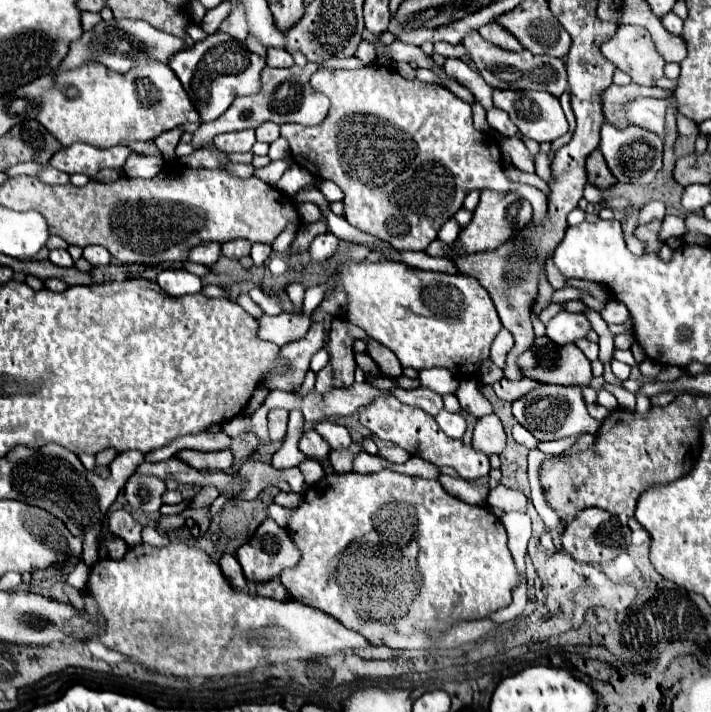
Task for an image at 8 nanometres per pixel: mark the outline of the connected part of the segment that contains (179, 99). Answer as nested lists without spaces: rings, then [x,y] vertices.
[[[98,62],[60,72],[54,88],[42,94],[42,108],[36,120],[44,124],[44,128],[50,130],[62,146],[84,142],[94,148],[152,142],[162,132],[186,122],[200,124],[198,112],[194,110],[188,94],[184,94],[180,80],[172,74],[170,66],[162,62],[136,66],[128,74],[112,72]]]

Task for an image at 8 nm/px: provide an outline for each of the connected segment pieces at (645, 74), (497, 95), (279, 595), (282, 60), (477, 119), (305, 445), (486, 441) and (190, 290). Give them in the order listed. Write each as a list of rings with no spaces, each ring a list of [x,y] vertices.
[[[620,26],[616,36],[604,42],[602,54],[636,84],[652,86],[664,76],[666,62],[656,54],[654,42],[642,26]]]
[[[494,88],[492,94],[494,94],[494,106],[508,112],[510,120],[518,126],[518,130],[524,136],[542,144],[542,142],[554,142],[556,138],[568,132],[568,122],[556,96],[546,92],[534,92],[534,90],[516,92],[516,90],[498,90],[498,88]]]
[[[274,578],[274,580],[270,580],[270,582],[260,582],[260,584],[256,584],[256,594],[258,594],[258,596],[266,596],[266,598],[274,598],[274,600],[278,600],[278,602],[288,600],[288,592],[286,592],[286,588],[280,584],[278,578]]]
[[[268,48],[268,56],[266,56],[266,64],[274,66],[274,68],[290,68],[294,64],[292,56],[286,50],[278,50],[278,48]]]
[[[476,102],[474,106],[474,126],[476,126],[476,130],[480,130],[480,132],[488,132],[488,124],[486,124],[486,114],[484,114],[484,108]]]
[[[316,430],[304,432],[304,436],[300,438],[300,450],[308,458],[320,458],[320,460],[328,460],[328,454],[330,454],[328,442]]]
[[[496,414],[480,418],[474,426],[472,448],[490,456],[490,454],[502,454],[504,446],[506,446],[506,434],[500,418]]]
[[[172,268],[160,270],[156,282],[170,296],[186,296],[186,294],[196,294],[202,290],[200,278],[186,270],[172,270]]]

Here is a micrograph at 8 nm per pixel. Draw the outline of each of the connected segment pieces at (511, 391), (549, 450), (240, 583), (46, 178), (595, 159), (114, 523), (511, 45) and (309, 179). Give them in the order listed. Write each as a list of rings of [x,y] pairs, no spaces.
[[[502,378],[500,382],[492,384],[496,396],[498,396],[500,400],[506,400],[506,402],[518,400],[520,396],[528,394],[528,392],[530,392],[532,388],[536,388],[536,386],[540,386],[540,382],[534,382],[534,380],[528,380],[528,378],[522,378],[520,382],[508,382],[506,378]]]
[[[572,436],[557,441],[541,441],[538,449],[545,454],[561,454],[566,449],[570,448],[578,439],[579,436]]]
[[[224,554],[220,558],[220,570],[232,588],[238,588],[238,590],[246,588],[246,578],[242,574],[242,566],[238,564],[238,560],[232,554]]]
[[[44,168],[38,178],[46,184],[68,184],[70,182],[70,176],[66,172],[60,172],[56,168]]]
[[[594,150],[588,156],[586,170],[588,170],[588,182],[592,182],[596,188],[608,188],[608,186],[616,184],[616,178],[612,178],[612,172],[608,170],[600,150]]]
[[[124,509],[109,514],[108,529],[115,536],[123,538],[130,547],[142,543],[142,526]]]
[[[490,22],[490,24],[480,26],[478,32],[480,32],[480,36],[484,40],[490,40],[492,44],[496,44],[502,50],[510,50],[510,52],[522,52],[524,50],[520,46],[520,42],[516,38],[512,38],[512,34],[506,34],[506,30],[502,26],[498,26],[496,22]]]
[[[292,164],[292,166],[282,174],[282,178],[274,184],[274,188],[282,190],[282,192],[286,192],[286,194],[290,194],[290,196],[294,196],[298,190],[302,190],[302,188],[306,188],[306,186],[312,186],[312,184],[314,184],[314,176],[312,176],[310,172],[306,172],[302,166]]]

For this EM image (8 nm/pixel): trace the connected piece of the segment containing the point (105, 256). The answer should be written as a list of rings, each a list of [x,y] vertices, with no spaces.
[[[88,246],[88,248],[84,248],[84,258],[86,258],[92,266],[110,264],[110,252],[108,252],[104,246]]]

